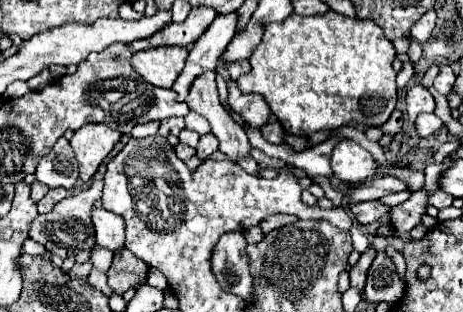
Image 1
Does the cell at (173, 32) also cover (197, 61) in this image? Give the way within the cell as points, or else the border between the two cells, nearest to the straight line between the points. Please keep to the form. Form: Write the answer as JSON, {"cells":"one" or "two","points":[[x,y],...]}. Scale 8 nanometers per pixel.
{"cells":"two","points":[[189,48],[200,39],[219,14]]}

